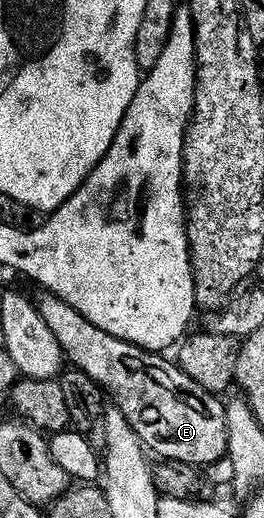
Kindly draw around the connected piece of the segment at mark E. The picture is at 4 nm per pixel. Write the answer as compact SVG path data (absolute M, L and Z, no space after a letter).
M39 292L33 298L37 312L41 312L41 320L49 327L49 332L61 344L64 359L74 369L80 370L99 385L104 395L109 399L110 405L129 420L133 432L143 442L144 447L152 455L160 454L160 459L168 463L181 463L198 468L206 468L228 457L227 445L229 432L226 431L227 408L222 397L210 394L201 388L174 361L171 362L162 353L153 350L142 350L140 346L129 344L125 340L117 340L117 336L109 336L109 332L101 332L97 324L89 324L77 308L73 308L56 294Z

